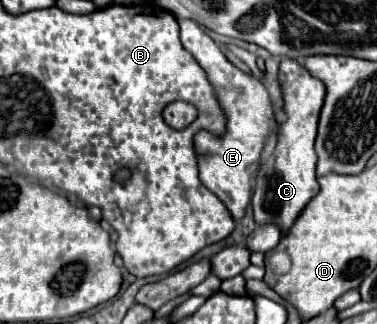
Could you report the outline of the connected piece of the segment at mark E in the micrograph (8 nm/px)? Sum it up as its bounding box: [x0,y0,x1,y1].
[179,21,275,221]

